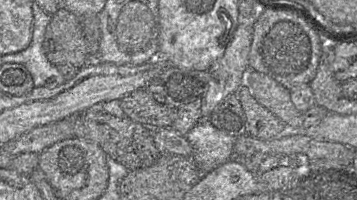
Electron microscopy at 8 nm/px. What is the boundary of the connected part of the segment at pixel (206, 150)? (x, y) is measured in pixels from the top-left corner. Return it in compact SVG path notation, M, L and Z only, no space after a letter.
M208 120L196 124L186 138L193 148L193 161L202 174L234 157L236 138L220 132Z

